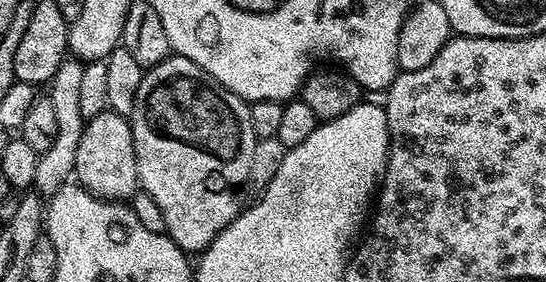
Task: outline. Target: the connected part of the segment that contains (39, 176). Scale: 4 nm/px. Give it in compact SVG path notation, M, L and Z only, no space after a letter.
M73 57L63 59L60 69L51 77L48 84L48 98L52 101L52 110L56 113L56 137L47 151L41 152L36 165L34 187L37 194L49 197L57 193L74 175L76 149L80 145L84 120L80 113L80 77L83 64Z

